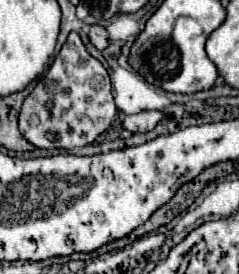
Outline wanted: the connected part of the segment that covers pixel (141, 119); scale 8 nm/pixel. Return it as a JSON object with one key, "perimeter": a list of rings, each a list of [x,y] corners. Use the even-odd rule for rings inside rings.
{"perimeter":[[[144,110],[138,114],[130,114],[122,118],[122,126],[130,132],[150,132],[156,128],[156,124],[162,120],[160,110]]]}

